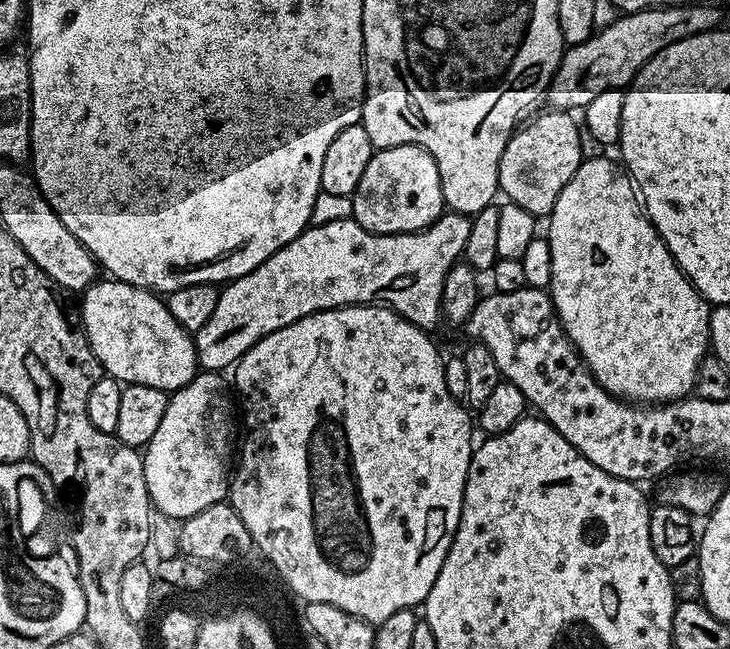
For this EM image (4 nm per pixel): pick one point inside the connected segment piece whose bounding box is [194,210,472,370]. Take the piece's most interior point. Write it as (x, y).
(332, 265)

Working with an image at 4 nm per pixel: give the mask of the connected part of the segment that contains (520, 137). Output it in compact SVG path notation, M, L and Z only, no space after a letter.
M544 110L528 125L517 127L508 140L506 150L500 159L500 187L509 201L530 215L544 218L551 213L558 194L570 182L582 162L580 155L580 128L564 110Z

